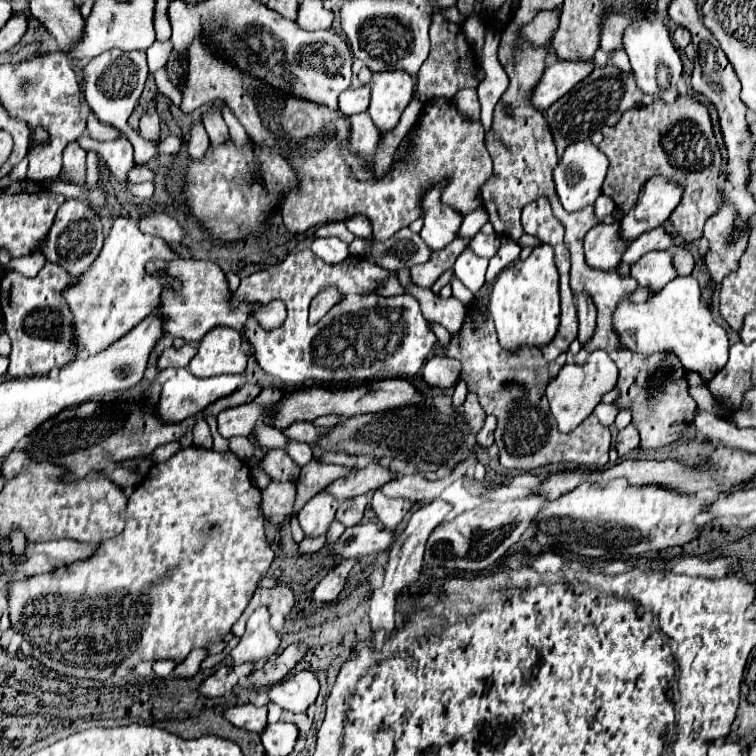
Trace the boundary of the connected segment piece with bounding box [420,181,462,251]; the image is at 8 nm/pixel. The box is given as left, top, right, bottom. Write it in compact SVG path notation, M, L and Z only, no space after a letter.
M446 181L434 185L425 193L422 201L426 213L424 213L424 227L420 235L434 251L446 247L452 239L456 239L458 229L462 225L462 213L440 203L442 189L445 186Z

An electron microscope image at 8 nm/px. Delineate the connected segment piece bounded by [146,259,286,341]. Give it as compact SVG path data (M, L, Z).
M174 259L174 261L150 261L146 263L146 271L150 275L164 273L176 281L180 281L180 289L172 289L170 285L164 285L162 289L162 301L156 309L156 313L162 317L164 325L162 331L170 333L172 337L182 337L186 341L200 341L210 329L224 325L232 327L242 333L244 323L250 315L258 317L260 325L264 329L274 329L282 325L286 319L286 307L282 301L272 301L270 305L264 305L262 309L256 305L240 305L238 309L230 307L230 289L226 283L226 277L222 269L212 261L196 261L196 259Z

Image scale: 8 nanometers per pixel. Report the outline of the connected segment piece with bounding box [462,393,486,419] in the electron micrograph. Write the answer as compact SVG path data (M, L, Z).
M468 393L468 397L466 397L466 401L464 401L462 407L464 407L464 414L467 418L486 417L482 407L478 405L478 397L474 397L474 393Z

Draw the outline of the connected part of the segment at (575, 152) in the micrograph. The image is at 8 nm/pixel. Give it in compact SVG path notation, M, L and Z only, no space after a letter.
M578 141L574 145L568 145L554 169L554 183L556 193L560 197L560 203L566 211L580 211L586 205L592 205L596 197L602 193L602 183L608 169L608 157L594 145Z

